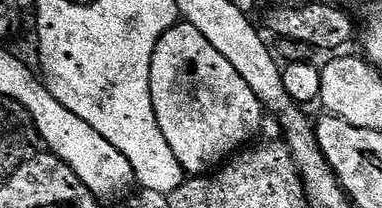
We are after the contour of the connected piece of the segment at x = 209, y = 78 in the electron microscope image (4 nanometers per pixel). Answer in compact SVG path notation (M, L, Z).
M185 23L177 24L171 29L169 26L163 32L154 48L150 64L152 107L156 111L156 123L160 123L160 131L164 139L168 139L168 147L172 147L172 155L176 155L183 174L206 175L217 170L243 146L255 140L253 137L262 125L264 106L252 87L248 87L244 75L240 75L233 63L220 55L220 51L216 51L216 47L212 47L212 43L208 43L208 39L196 31L196 27Z

